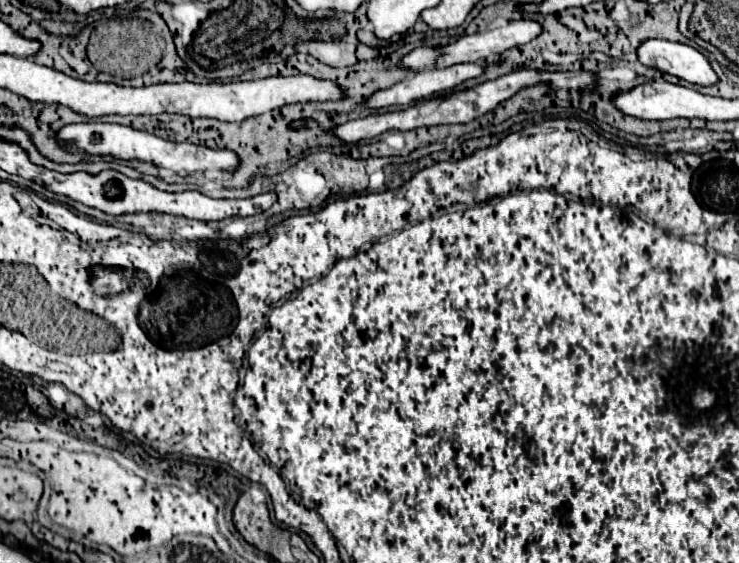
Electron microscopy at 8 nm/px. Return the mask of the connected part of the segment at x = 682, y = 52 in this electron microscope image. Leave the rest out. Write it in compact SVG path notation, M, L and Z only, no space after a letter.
M649 39L637 49L639 61L647 67L659 69L661 73L675 75L683 81L711 87L719 83L709 59L685 43L673 43L665 39Z

